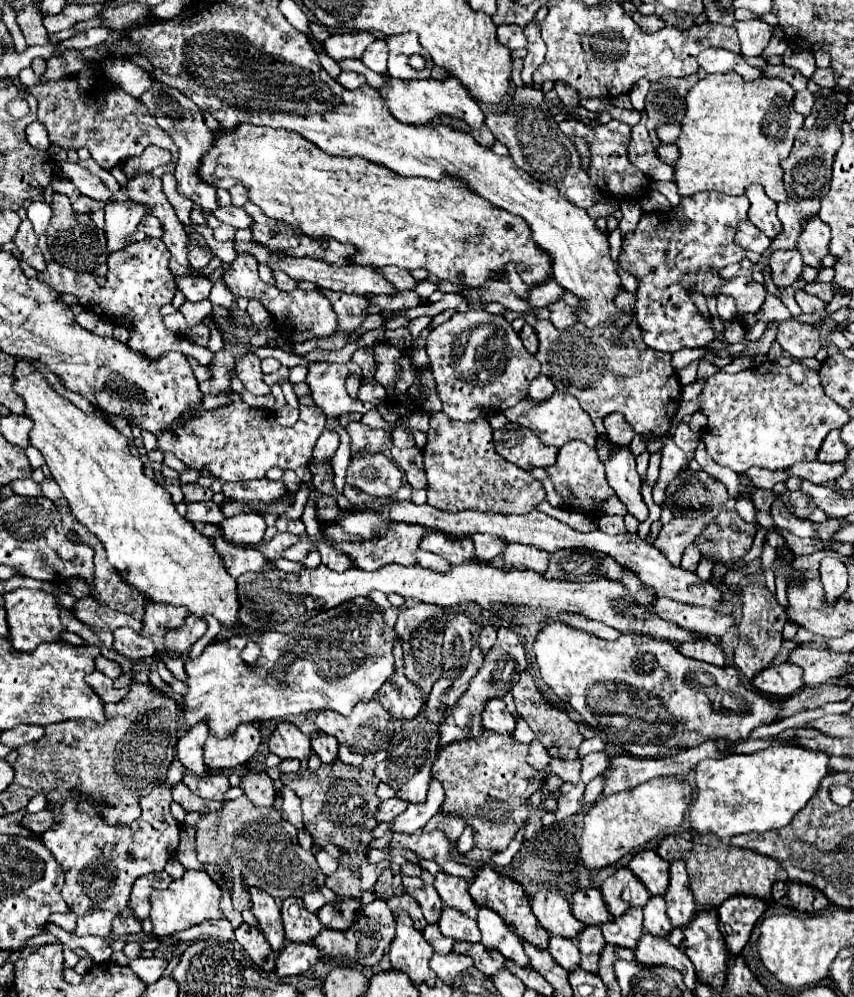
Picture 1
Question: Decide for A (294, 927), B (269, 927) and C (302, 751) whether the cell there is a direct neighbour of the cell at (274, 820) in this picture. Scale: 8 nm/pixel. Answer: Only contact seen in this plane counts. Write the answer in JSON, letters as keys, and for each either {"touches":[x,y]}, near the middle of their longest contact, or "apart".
{"A":{"touches":[291,896]},"B":{"touches":[262,889]},"C":"apart"}

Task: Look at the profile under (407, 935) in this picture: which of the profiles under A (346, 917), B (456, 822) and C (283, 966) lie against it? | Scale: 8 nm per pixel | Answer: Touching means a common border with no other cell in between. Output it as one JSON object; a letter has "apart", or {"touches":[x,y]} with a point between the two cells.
{"A":"apart","B":"apart","C":"apart"}

